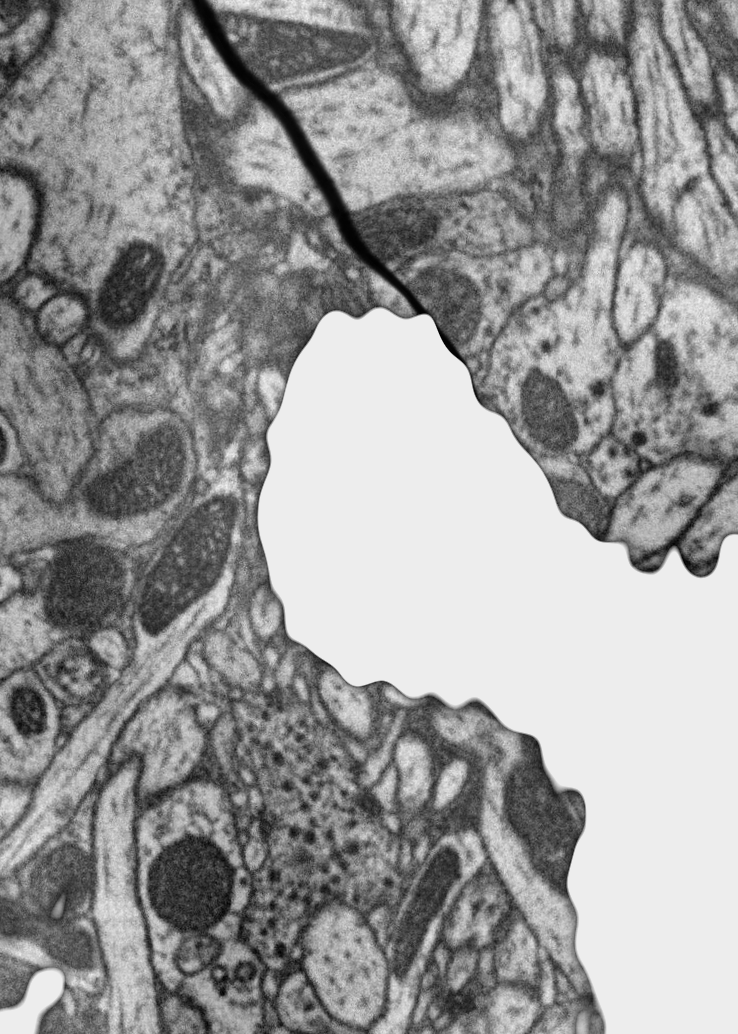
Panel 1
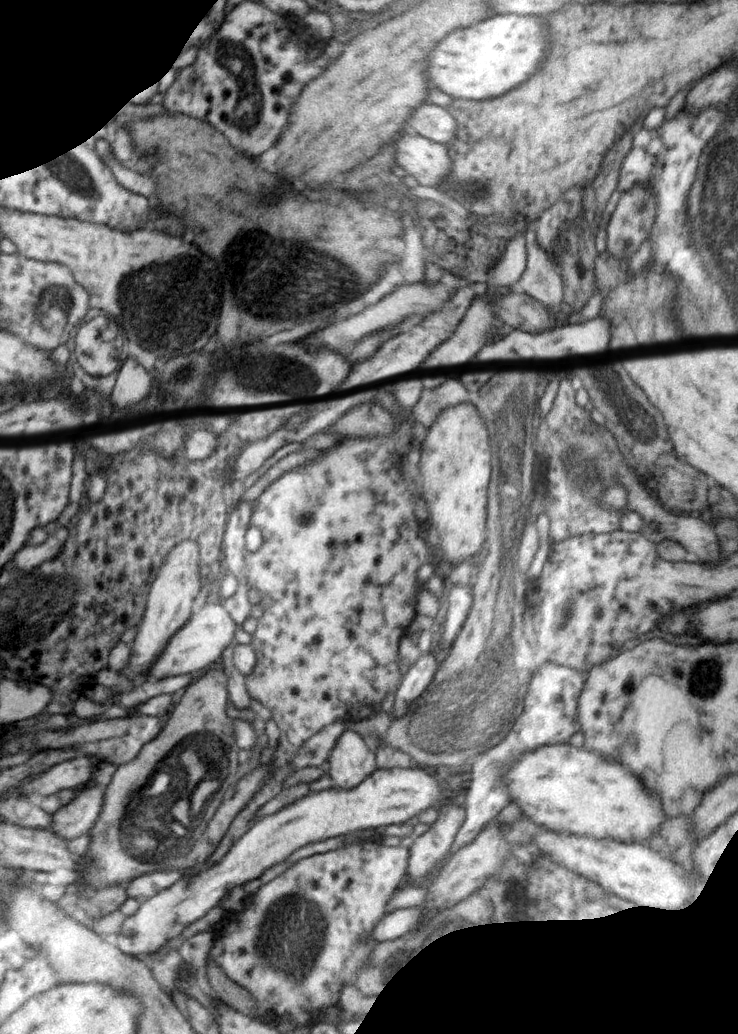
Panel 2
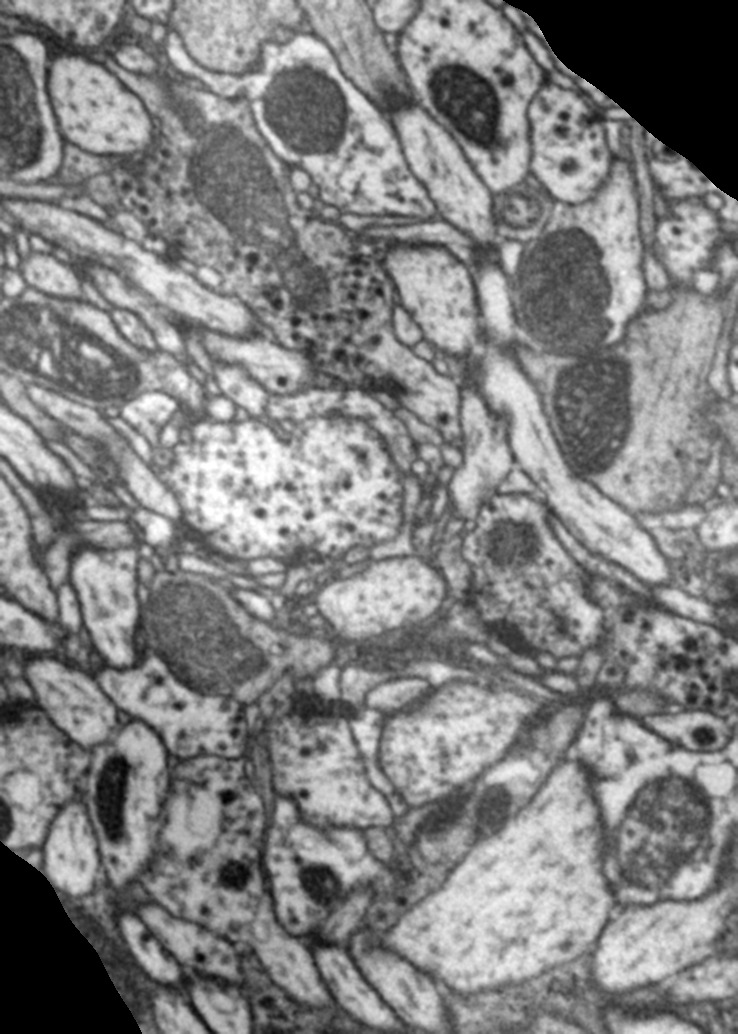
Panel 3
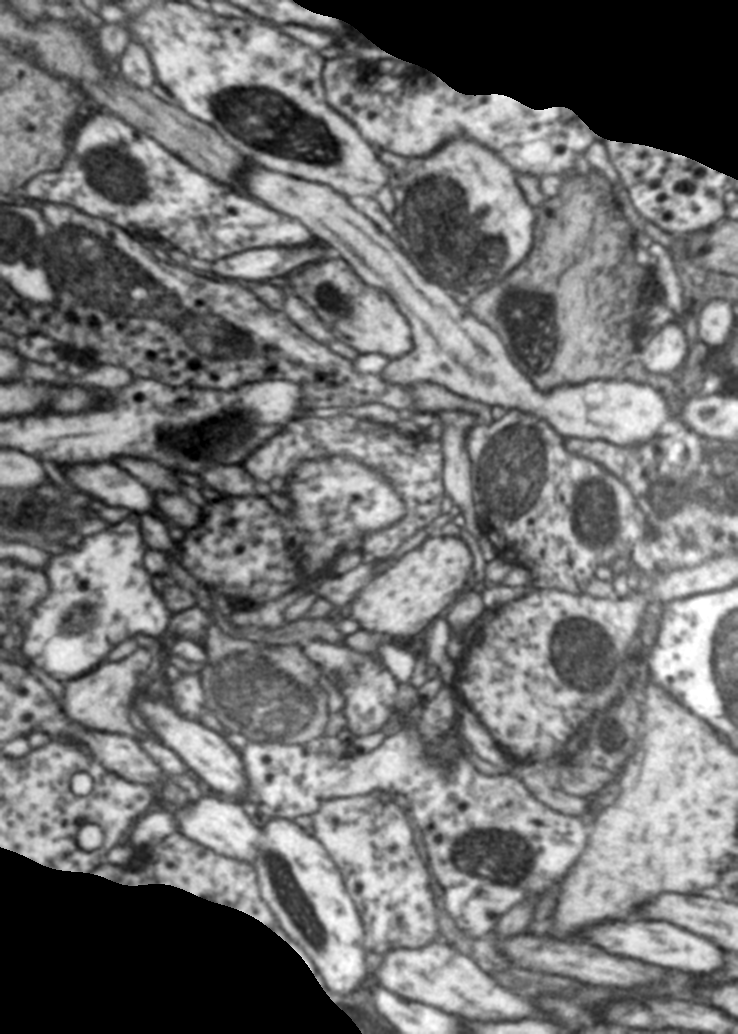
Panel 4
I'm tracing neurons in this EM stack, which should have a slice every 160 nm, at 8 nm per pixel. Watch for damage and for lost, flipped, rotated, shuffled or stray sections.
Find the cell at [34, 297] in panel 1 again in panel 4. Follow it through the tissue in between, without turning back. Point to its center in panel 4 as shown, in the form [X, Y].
[715, 323]

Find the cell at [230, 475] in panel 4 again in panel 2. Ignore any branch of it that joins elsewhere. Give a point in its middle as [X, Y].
[199, 643]

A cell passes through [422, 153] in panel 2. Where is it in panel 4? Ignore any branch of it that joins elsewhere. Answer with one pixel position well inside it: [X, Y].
[665, 349]

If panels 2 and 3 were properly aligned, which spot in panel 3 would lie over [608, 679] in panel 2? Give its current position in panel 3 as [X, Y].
[224, 780]

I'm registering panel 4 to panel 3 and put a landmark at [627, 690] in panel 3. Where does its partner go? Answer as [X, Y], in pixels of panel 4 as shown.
[655, 562]

